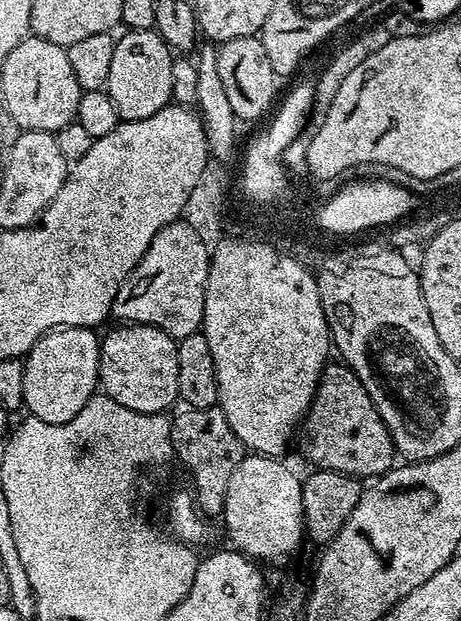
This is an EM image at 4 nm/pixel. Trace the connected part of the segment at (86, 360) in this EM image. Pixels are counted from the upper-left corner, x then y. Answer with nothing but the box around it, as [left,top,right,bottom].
[23,328,100,422]

